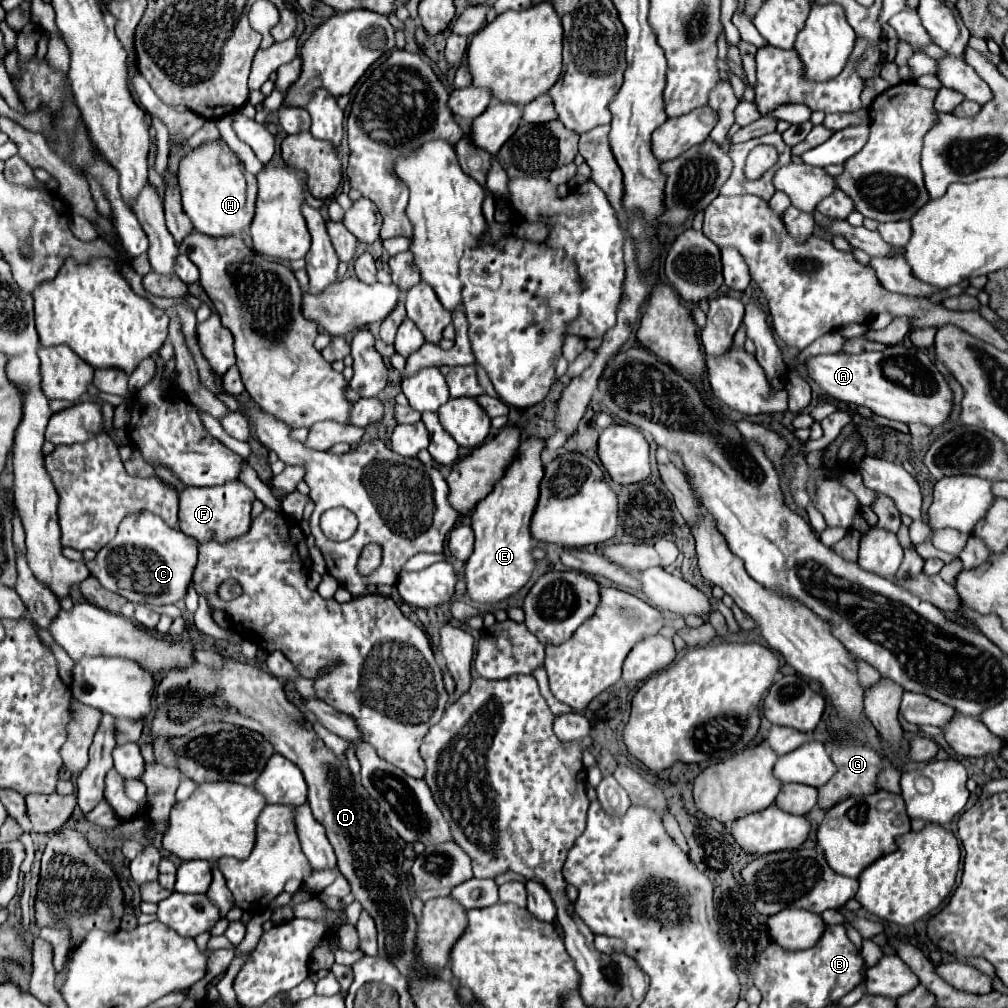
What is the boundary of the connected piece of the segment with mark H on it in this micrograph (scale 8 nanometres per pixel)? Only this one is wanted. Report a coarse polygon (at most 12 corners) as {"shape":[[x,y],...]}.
{"shape":[[221,138],[181,158],[195,230],[249,228],[257,180]]}

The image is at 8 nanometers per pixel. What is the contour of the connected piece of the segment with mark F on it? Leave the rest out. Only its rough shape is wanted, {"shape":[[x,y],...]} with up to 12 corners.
{"shape":[[233,480],[185,488],[179,528],[225,544],[249,532],[255,494]]}

